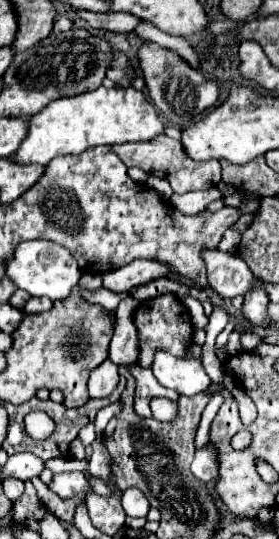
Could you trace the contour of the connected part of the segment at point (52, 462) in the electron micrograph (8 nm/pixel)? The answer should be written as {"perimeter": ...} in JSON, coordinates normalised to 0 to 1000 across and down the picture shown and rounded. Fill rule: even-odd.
{"perimeter":[[[201,848],[176,852],[176,870],[194,878],[290,874],[305,879],[319,874],[315,852],[276,853],[258,850]]]}

